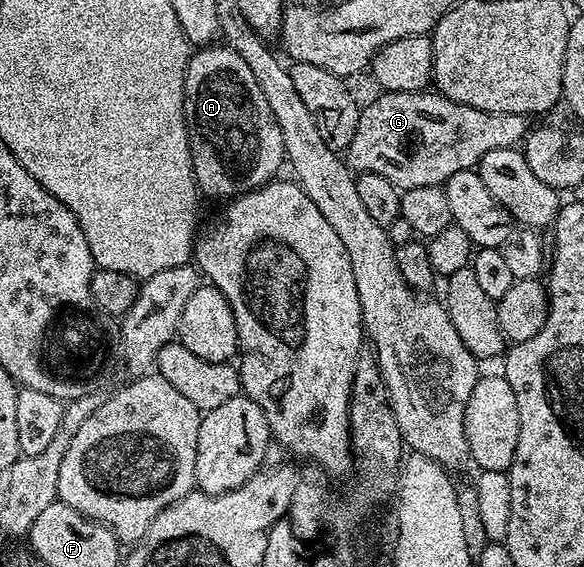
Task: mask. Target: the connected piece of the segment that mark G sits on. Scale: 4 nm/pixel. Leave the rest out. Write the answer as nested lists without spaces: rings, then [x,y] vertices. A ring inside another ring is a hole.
[[[435,89],[383,91],[359,112],[357,133],[347,146],[345,162],[355,173],[378,173],[408,191],[417,185],[446,184],[453,173],[478,168],[485,153],[519,147],[529,134],[528,116],[489,113],[446,99]]]

